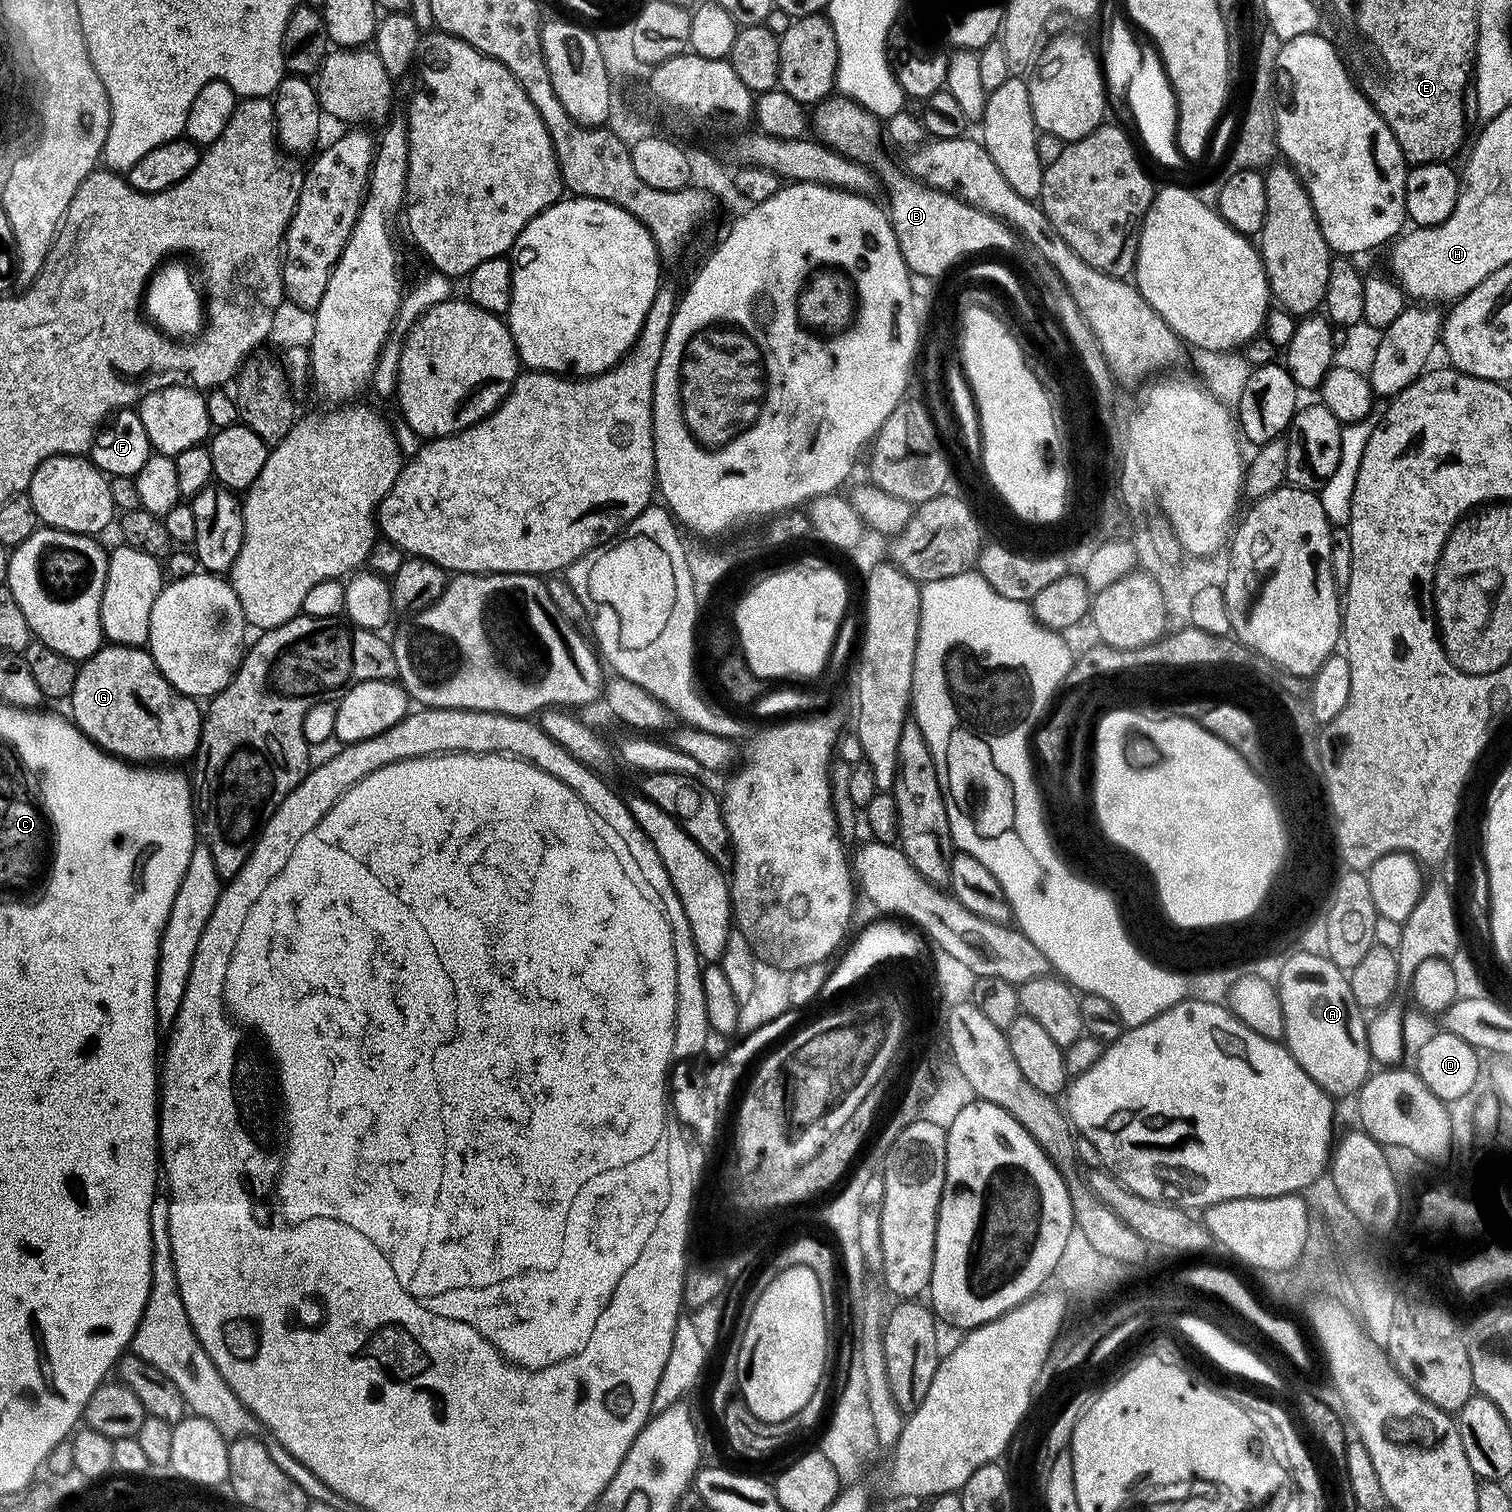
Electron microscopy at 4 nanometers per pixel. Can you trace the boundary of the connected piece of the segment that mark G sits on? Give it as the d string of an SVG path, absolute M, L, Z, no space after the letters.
M108 642L101 646L90 659L83 661L76 669L74 690L70 697L71 704L72 713L70 713L70 716L81 734L93 740L103 752L107 752L110 756L115 756L117 760L127 760L137 766L164 766L169 763L167 760L184 760L187 756L188 759L195 757L196 749L200 746L200 725L202 723L201 705L195 699L191 698L191 696L184 696L182 693L177 692L175 686L171 685L160 672L150 652L140 646Z

